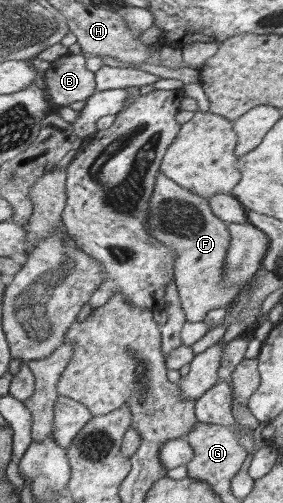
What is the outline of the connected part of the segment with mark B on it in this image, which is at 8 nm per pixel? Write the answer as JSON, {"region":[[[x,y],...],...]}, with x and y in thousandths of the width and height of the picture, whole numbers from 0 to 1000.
{"region":[[[219,109],[159,141],[163,189],[212,211],[304,201],[339,181],[336,145],[304,135],[304,109]]]}

